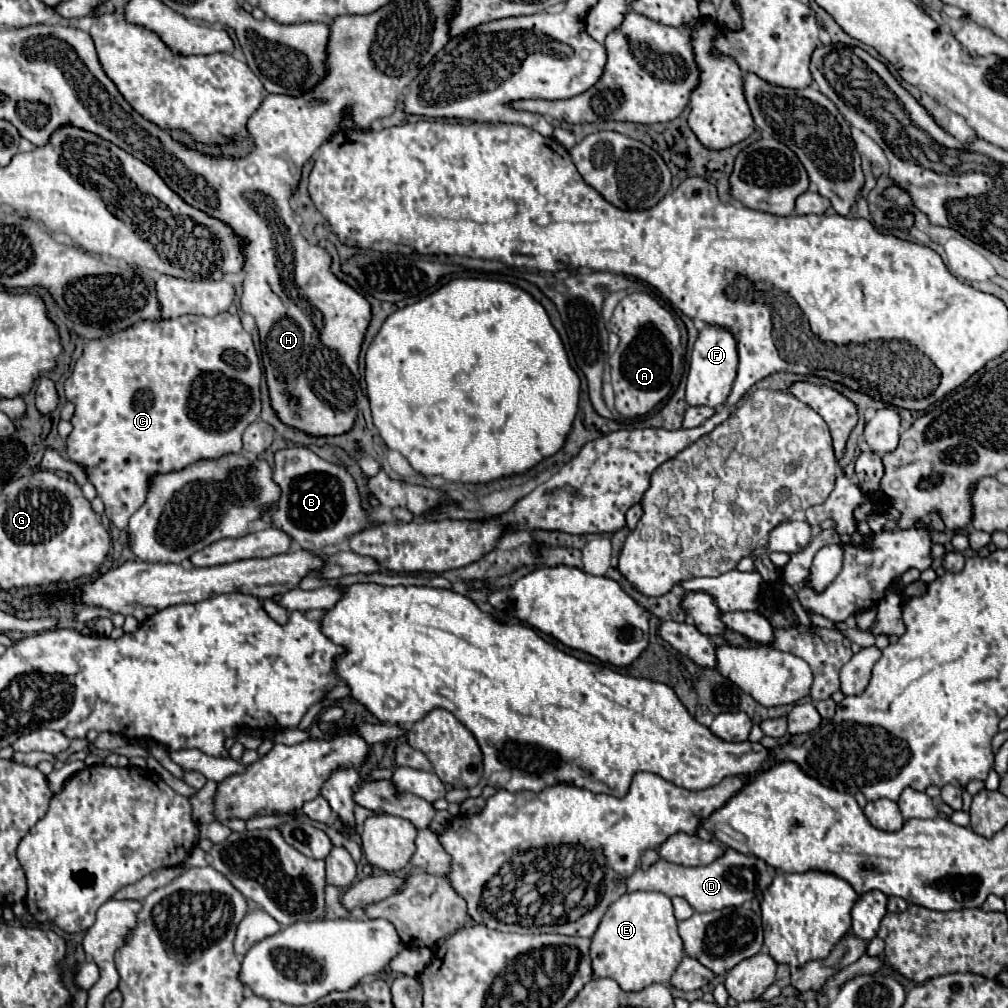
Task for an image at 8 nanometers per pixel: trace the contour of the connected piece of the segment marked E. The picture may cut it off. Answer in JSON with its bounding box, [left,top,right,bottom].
[591,892,683,992]

